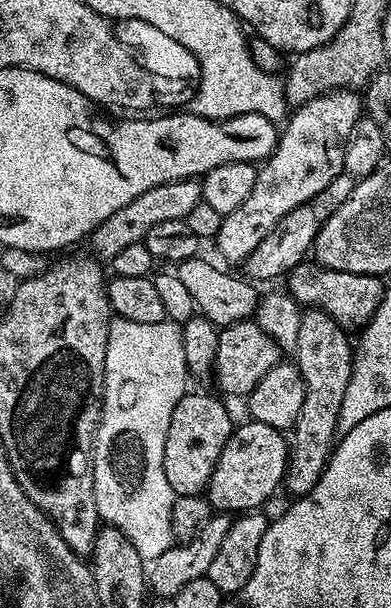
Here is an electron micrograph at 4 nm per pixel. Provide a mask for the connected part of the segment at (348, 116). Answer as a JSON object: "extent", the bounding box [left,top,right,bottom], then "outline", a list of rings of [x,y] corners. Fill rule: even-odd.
{"extent":[215,89,363,262],"outline":[[[334,89],[332,93],[296,106],[288,114],[272,157],[266,157],[257,170],[251,195],[247,195],[235,211],[221,218],[215,244],[221,252],[222,262],[245,262],[283,215],[319,196],[335,178],[345,173],[345,142],[363,116],[362,98],[355,94],[353,89]]]}

